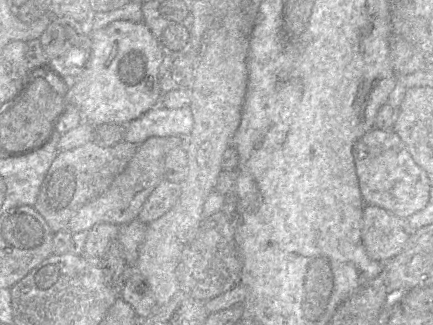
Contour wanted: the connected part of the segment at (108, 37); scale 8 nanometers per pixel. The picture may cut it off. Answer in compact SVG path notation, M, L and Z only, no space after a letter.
M115 20L103 28L100 28L95 31L91 31L89 33L89 37L91 40L91 47L90 47L89 58L88 58L88 61L87 61L87 64L84 70L78 76L78 78L68 78L69 90L68 90L68 96L67 96L67 103L73 104L78 109L81 115L82 121L85 121L94 127L98 127L106 123L127 125L130 121L137 119L142 114L144 114L146 111L154 107L159 97L161 96L162 92L159 88L157 74L158 74L159 65L164 55L161 52L157 41L155 40L150 30L147 28L147 26L143 22Z

